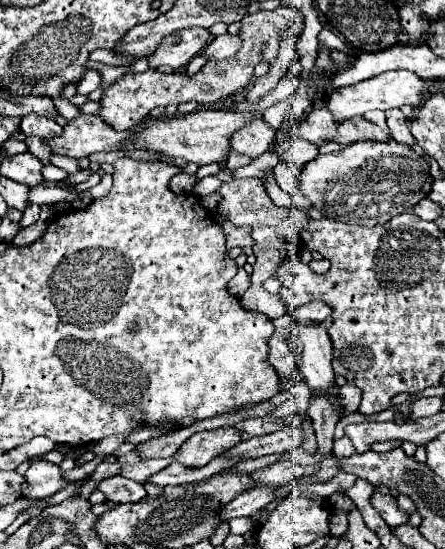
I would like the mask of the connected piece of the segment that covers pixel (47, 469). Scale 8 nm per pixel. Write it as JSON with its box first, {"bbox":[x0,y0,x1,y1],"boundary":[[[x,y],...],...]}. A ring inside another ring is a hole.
{"bbox":[25,459,71,499],"boundary":[[[41,459],[41,461],[33,463],[29,467],[29,471],[25,473],[25,497],[43,499],[51,493],[61,491],[69,483],[71,481],[67,481],[63,477],[63,471],[61,471],[59,465]]]}

